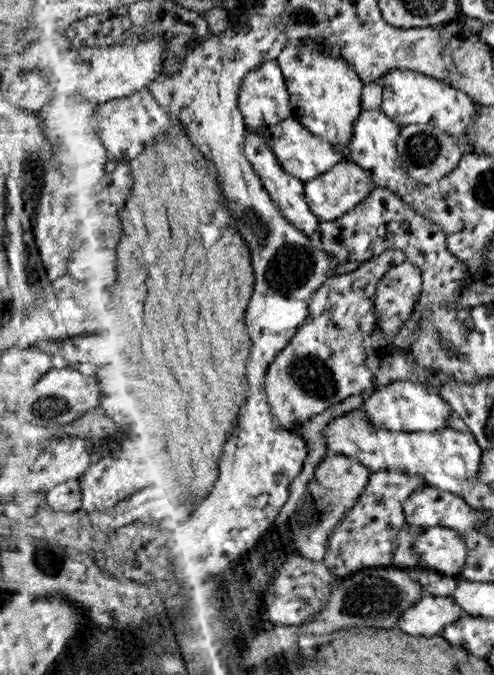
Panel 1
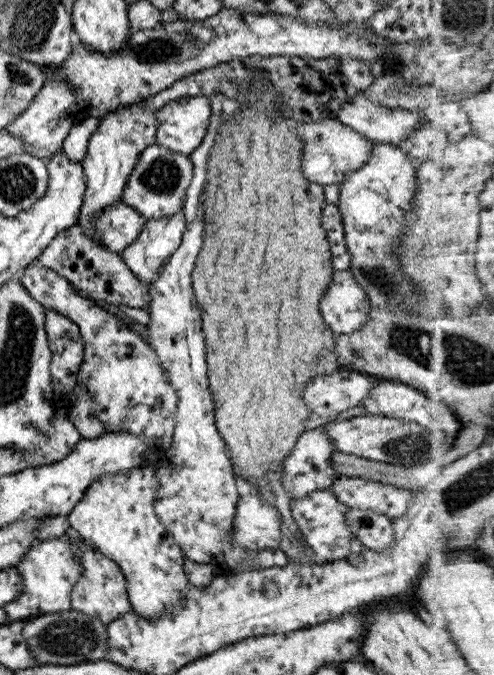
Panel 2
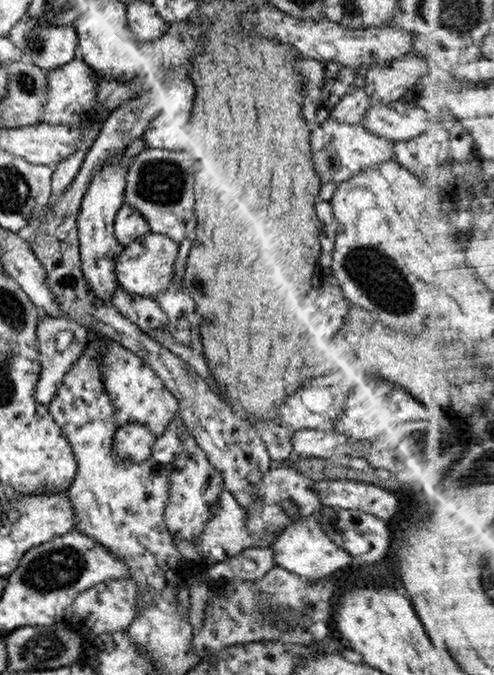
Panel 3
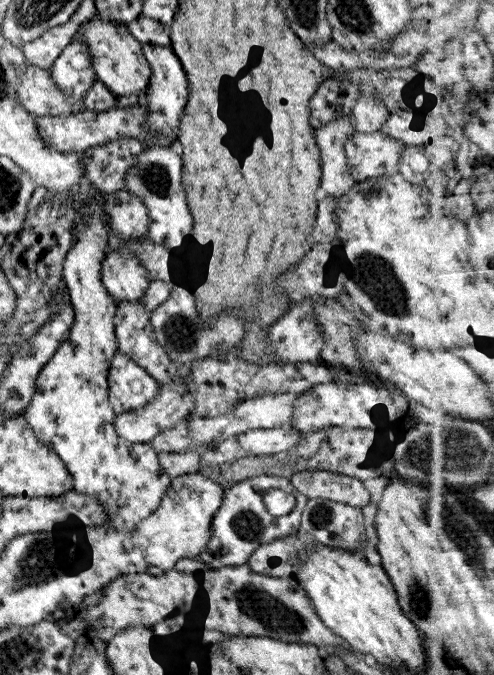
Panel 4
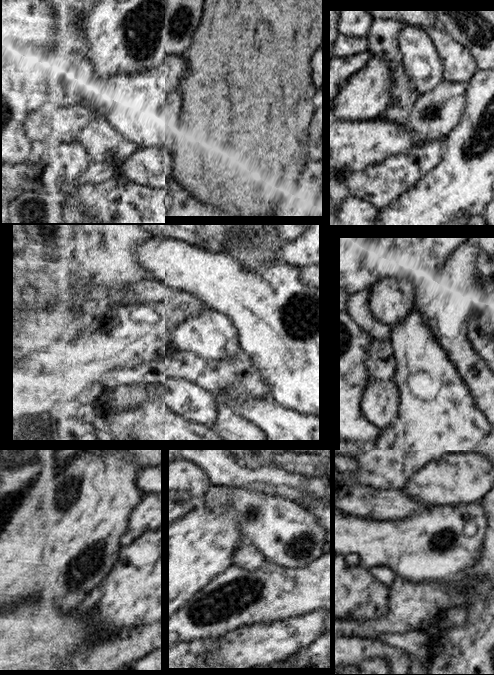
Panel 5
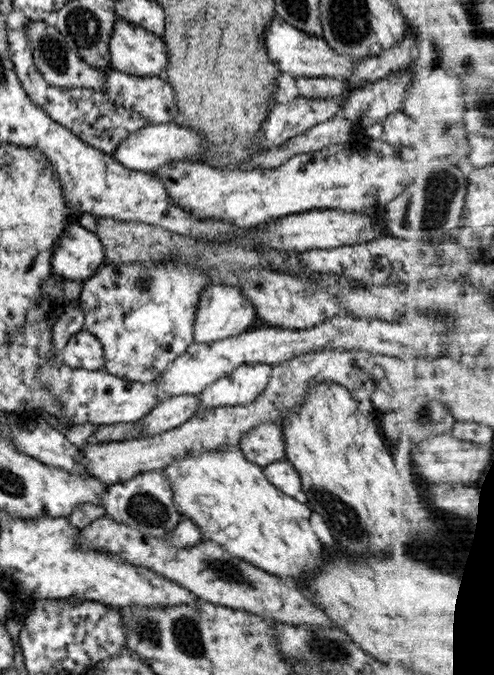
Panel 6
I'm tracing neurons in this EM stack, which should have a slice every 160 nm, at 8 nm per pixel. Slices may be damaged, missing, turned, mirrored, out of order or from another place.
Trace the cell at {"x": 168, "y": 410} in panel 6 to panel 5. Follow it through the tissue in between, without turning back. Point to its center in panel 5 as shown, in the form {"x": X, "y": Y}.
{"x": 236, "y": 430}

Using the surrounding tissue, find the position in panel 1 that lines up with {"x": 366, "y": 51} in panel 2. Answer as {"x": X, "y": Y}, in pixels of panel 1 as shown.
{"x": 82, "y": 24}

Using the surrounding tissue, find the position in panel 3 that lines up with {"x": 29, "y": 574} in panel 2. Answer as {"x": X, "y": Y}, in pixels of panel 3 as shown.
{"x": 33, "y": 578}

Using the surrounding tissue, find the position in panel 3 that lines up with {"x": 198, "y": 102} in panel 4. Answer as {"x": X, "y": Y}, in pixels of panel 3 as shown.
{"x": 194, "y": 98}

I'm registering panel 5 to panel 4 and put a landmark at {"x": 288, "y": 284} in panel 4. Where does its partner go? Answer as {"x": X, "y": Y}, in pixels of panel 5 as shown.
{"x": 188, "y": 271}

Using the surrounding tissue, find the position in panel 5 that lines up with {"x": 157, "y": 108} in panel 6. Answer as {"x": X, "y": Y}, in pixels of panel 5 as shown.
{"x": 317, "y": 146}

